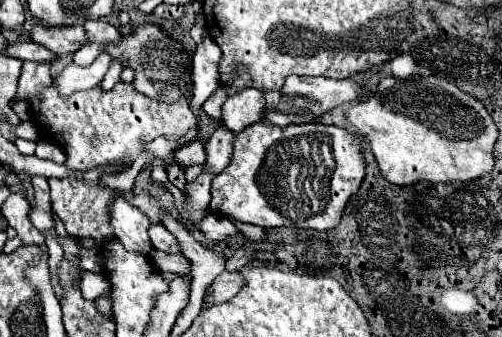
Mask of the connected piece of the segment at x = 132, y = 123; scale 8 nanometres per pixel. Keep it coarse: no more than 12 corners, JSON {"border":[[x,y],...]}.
{"border":[[132,83],[30,101],[42,139],[88,171],[196,127],[192,85],[166,105]]}

